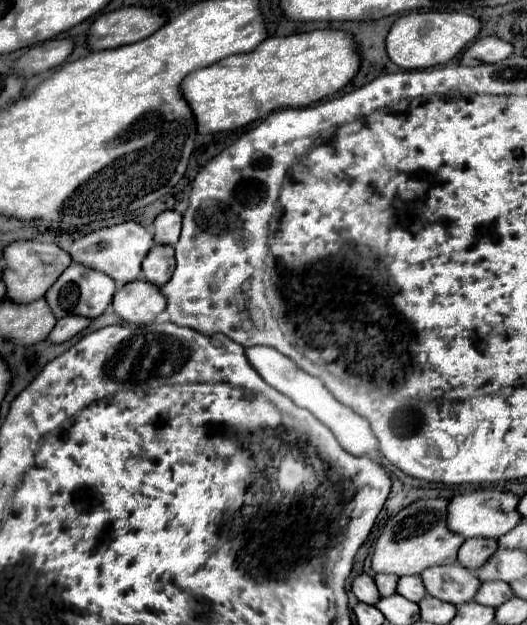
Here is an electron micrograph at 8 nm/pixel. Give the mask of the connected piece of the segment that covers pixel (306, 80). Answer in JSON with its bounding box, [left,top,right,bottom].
[183,31,359,133]

